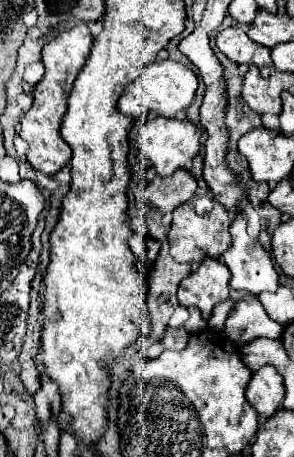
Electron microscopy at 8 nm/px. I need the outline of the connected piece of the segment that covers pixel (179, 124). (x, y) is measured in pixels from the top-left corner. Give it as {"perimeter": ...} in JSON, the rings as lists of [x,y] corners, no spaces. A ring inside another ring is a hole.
{"perimeter":[[[157,117],[157,119],[145,121],[141,125],[141,133],[137,137],[137,147],[143,155],[143,159],[147,159],[151,167],[155,167],[157,175],[169,177],[169,175],[173,175],[173,171],[181,169],[187,161],[191,161],[199,153],[201,135],[203,135],[201,129],[197,129],[191,121],[177,121],[177,119]]]}

